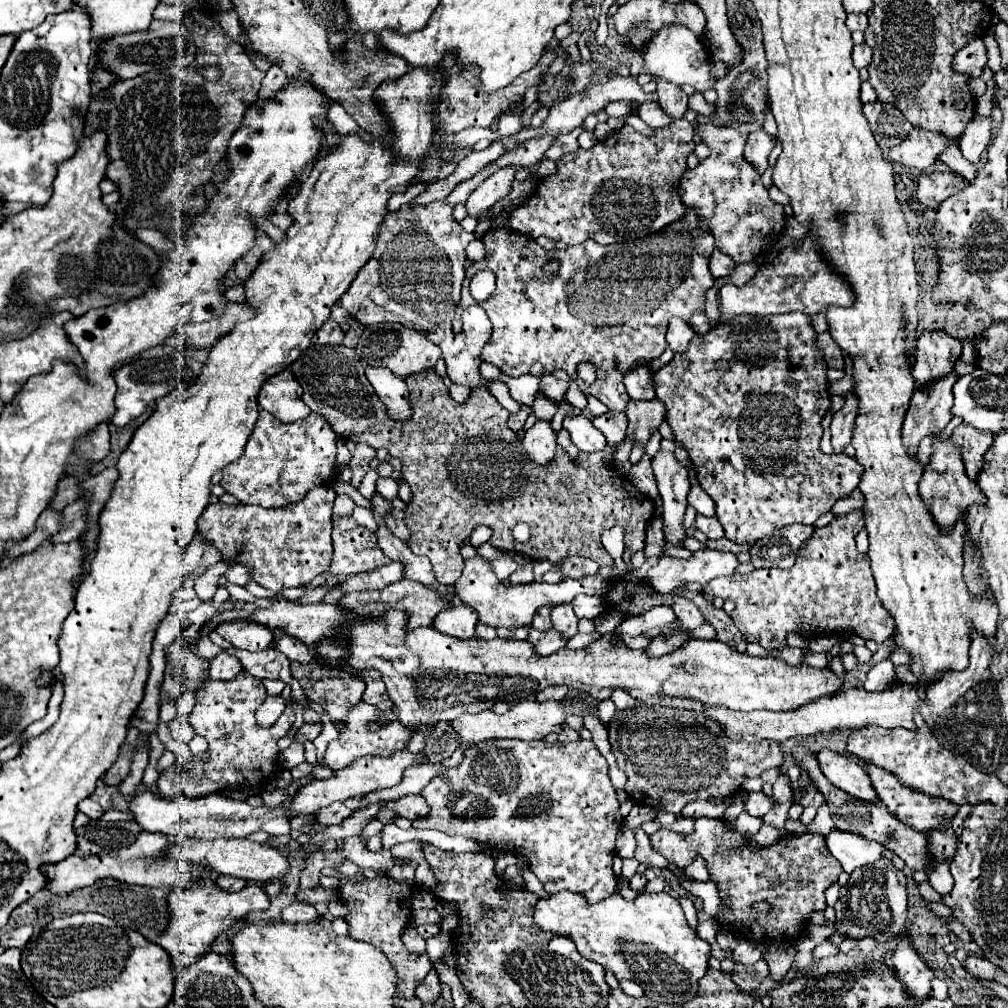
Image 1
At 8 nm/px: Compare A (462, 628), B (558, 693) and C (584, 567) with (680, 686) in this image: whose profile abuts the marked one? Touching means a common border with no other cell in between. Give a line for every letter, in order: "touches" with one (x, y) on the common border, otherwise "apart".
A: touches (449, 635)
B: touches (551, 686)
C: apart

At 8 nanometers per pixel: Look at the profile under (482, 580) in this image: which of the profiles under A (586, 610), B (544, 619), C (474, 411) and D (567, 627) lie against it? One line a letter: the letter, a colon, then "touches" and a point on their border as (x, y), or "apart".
A: touches (586, 594)
B: touches (537, 611)
C: touches (460, 574)
D: touches (560, 604)

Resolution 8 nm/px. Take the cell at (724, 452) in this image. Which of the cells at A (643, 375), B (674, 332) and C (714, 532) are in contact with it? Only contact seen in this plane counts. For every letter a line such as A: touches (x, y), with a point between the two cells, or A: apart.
A: touches (653, 385)
B: touches (686, 348)
C: touches (721, 524)

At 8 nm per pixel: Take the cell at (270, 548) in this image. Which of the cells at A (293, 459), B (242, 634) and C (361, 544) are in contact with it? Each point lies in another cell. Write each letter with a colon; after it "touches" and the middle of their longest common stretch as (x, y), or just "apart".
A: touches (286, 504)
B: apart
C: touches (332, 545)

